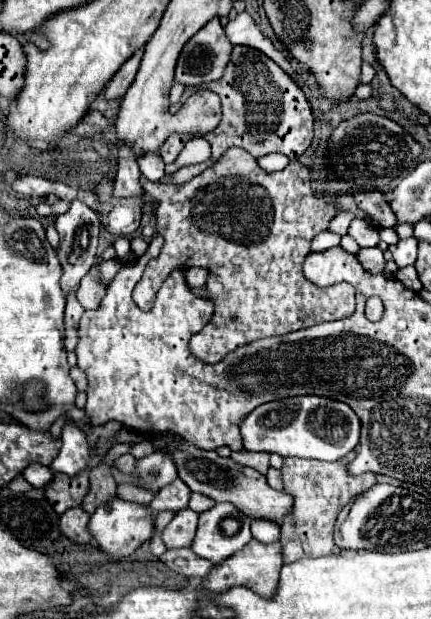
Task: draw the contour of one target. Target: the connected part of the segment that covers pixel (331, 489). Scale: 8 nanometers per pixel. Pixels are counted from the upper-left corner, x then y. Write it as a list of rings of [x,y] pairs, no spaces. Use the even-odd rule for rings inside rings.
[[[355,450],[343,456],[337,462],[319,462],[319,460],[301,460],[301,458],[285,458],[281,466],[281,480],[283,480],[283,492],[291,494],[295,504],[293,504],[293,516],[289,516],[283,526],[281,526],[281,548],[283,548],[283,562],[295,562],[303,556],[329,556],[329,554],[339,554],[341,550],[333,542],[333,524],[339,514],[339,510],[357,498],[365,488],[371,488],[375,484],[375,474],[367,472],[361,476],[349,476],[347,474],[347,464],[355,458]]]

